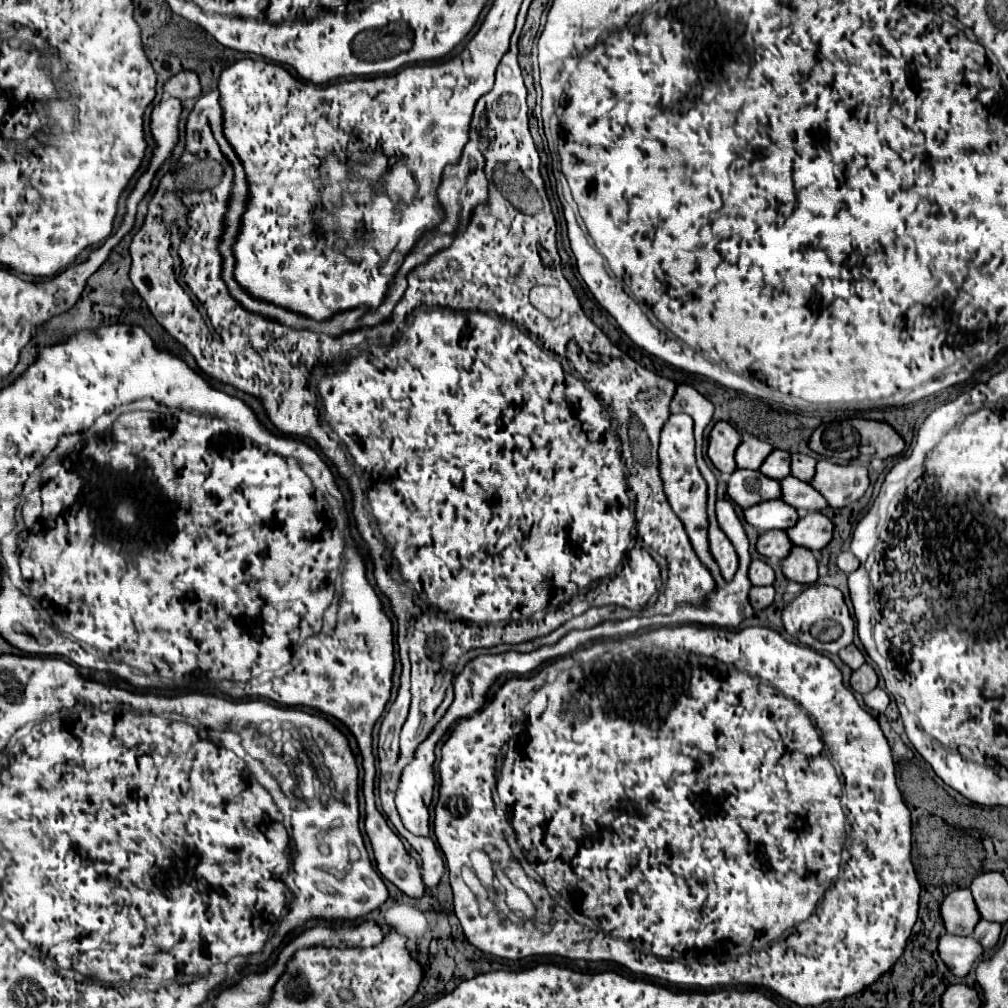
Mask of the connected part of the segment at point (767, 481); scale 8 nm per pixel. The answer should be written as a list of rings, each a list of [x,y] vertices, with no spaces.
[[[735,470],[731,474],[727,494],[737,506],[751,508],[759,502],[781,498],[781,484],[779,480],[767,478],[761,472]]]

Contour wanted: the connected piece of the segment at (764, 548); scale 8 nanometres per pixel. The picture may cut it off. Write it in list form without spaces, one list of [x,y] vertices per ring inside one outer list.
[[[769,530],[759,536],[757,540],[757,552],[765,558],[777,556],[777,558],[787,558],[791,552],[791,540],[785,530]]]

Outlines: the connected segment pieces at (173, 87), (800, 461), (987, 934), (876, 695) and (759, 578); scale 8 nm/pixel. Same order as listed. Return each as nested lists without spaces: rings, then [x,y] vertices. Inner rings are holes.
[[[183,70],[179,74],[175,74],[173,78],[167,80],[165,84],[165,92],[173,98],[179,100],[189,100],[189,98],[199,98],[201,96],[201,84],[199,84],[199,76],[191,70]]]
[[[791,454],[791,474],[803,482],[811,482],[815,476],[817,460],[805,454]]]
[[[981,920],[977,926],[975,926],[975,932],[973,932],[973,938],[985,948],[985,950],[993,950],[1001,938],[1001,926],[995,924],[995,922],[987,922],[987,920]]]
[[[875,688],[869,694],[865,694],[863,698],[865,698],[865,704],[871,710],[877,710],[877,712],[883,712],[887,708],[887,704],[889,704],[889,696],[887,696],[887,692],[883,688]]]
[[[753,560],[751,562],[749,576],[751,576],[753,586],[771,586],[775,582],[775,570],[763,560]]]

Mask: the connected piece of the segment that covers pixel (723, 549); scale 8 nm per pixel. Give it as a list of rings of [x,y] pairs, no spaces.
[[[713,514],[713,516],[709,516],[709,520],[711,520],[711,532],[709,532],[709,536],[711,536],[711,554],[719,562],[723,578],[733,580],[733,576],[739,568],[739,558],[737,558],[737,552],[735,552],[735,546],[731,544],[727,534],[719,528],[717,516]]]

